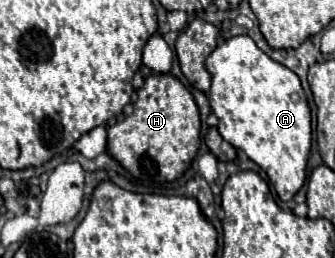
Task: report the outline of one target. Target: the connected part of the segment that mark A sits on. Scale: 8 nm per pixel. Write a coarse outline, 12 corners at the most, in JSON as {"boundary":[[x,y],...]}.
{"boundary":[[250,36],[206,58],[220,136],[282,202],[312,146],[300,78]]}

